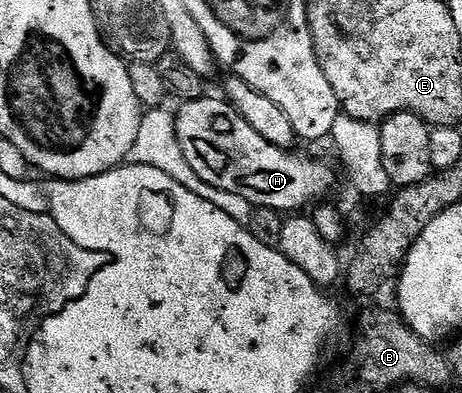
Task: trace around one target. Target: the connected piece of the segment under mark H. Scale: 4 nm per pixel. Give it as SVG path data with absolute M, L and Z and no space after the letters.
M223 98L189 99L183 104L181 111L175 112L176 136L182 145L182 153L186 161L190 161L190 169L206 181L206 185L214 185L214 189L222 189L226 193L234 193L238 197L246 197L253 207L269 207L281 213L300 213L311 208L323 195L332 191L336 183L336 175L320 159L307 159L304 155L292 155L291 150L266 141L255 129L250 129L231 103Z

